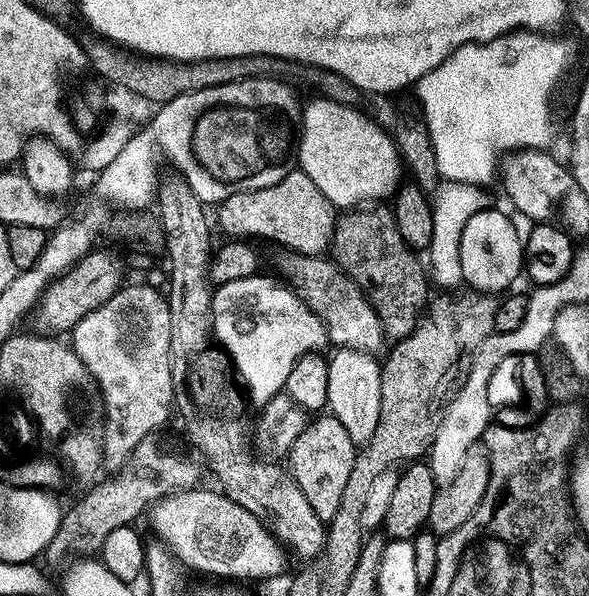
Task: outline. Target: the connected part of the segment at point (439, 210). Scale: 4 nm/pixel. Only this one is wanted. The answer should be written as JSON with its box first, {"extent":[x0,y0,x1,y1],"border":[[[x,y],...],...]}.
{"extent":[427,180,490,290],"border":[[[445,180],[431,196],[431,215],[433,227],[431,242],[427,249],[427,272],[432,283],[441,290],[457,290],[462,287],[463,266],[459,262],[459,242],[463,238],[463,226],[471,222],[475,214],[486,211],[490,207],[485,197],[486,189],[476,184],[460,184],[458,180]]]}

